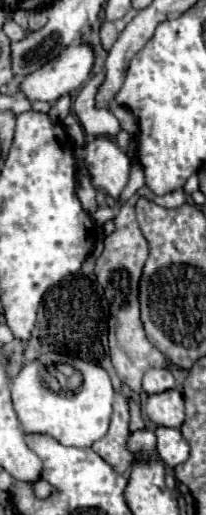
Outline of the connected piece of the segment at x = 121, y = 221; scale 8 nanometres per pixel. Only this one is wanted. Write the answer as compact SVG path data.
M143 186L137 190L119 210L119 216L113 220L117 230L105 238L105 250L97 260L95 274L101 286L105 288L105 298L111 304L111 326L109 326L109 352L111 352L111 362L115 366L115 372L119 380L129 386L133 392L141 392L141 380L143 374L151 368L167 368L165 356L145 338L145 330L139 318L139 302L137 302L137 288L139 288L139 278L143 264L147 260L147 240L143 238L137 218L135 218L135 204L139 198L149 198L157 202L157 196Z

